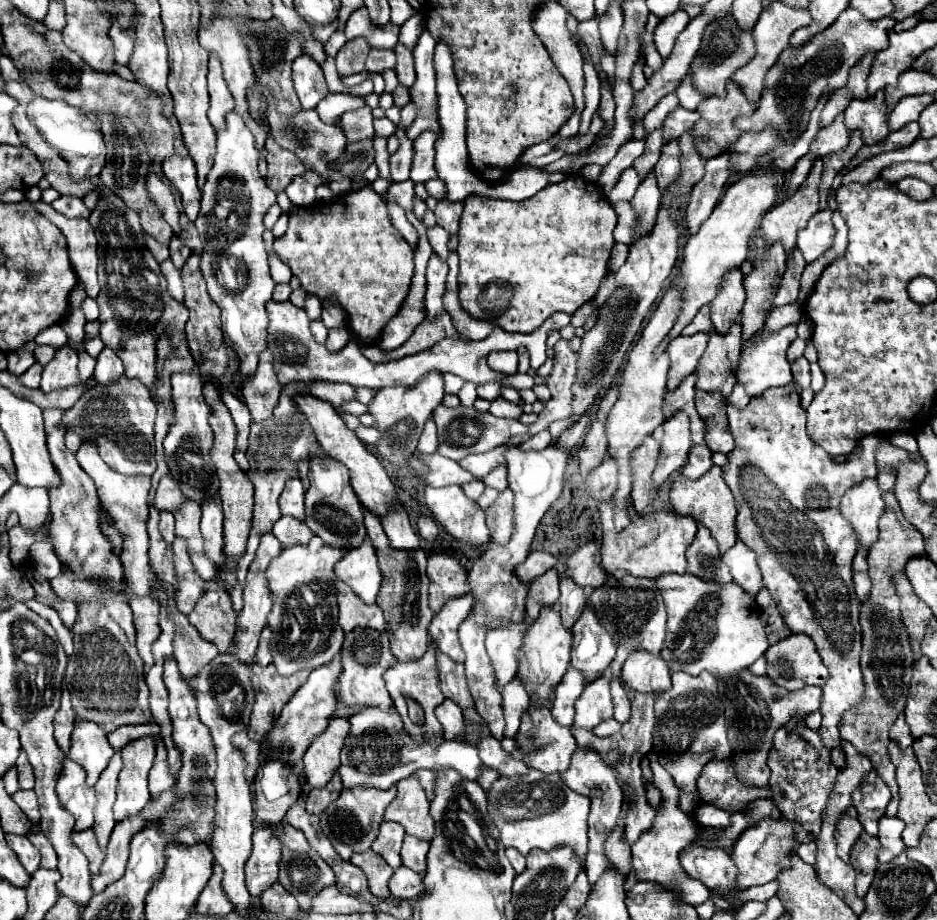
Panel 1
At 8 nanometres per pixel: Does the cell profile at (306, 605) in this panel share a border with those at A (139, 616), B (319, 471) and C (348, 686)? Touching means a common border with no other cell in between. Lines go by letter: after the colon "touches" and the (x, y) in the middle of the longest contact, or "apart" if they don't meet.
A: apart
B: touches (329, 543)
C: touches (342, 644)

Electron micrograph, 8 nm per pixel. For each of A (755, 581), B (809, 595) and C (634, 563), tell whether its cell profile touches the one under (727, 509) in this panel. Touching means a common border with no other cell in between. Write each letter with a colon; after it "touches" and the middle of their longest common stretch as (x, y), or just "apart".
A: touches (730, 548)
B: touches (734, 501)
C: touches (687, 514)

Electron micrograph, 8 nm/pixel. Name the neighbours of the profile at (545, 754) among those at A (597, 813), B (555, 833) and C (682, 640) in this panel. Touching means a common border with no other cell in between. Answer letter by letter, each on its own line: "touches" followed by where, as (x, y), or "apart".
A: touches (570, 762)
B: touches (544, 771)
C: apart

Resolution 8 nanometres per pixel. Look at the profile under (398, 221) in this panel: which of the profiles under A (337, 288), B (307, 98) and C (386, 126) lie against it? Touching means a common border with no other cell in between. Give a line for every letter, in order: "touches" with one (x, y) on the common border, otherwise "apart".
A: touches (396, 228)
B: apart
C: apart

